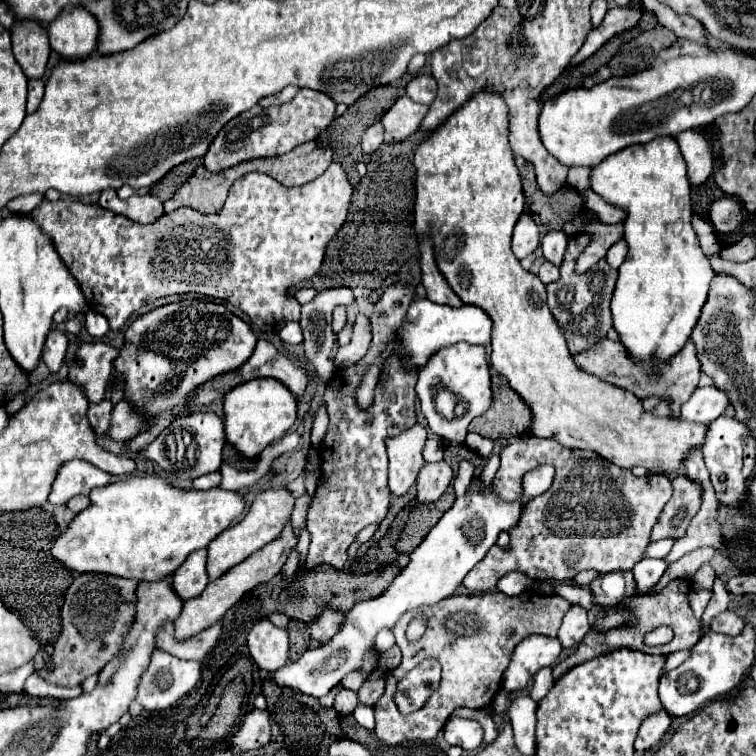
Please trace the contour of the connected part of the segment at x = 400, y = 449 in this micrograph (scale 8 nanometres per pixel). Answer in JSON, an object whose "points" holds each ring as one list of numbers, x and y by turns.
{"points":[[420,424,386,440,390,458,388,486,394,496,404,496,408,488,416,482,416,476,424,466,422,458,424,442,426,442,426,428]]}

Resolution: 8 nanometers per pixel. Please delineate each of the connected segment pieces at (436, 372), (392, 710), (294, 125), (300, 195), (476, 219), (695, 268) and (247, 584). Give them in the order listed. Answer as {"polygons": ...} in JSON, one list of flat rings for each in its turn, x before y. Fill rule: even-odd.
{"polygons":[[[458,342,454,346,442,348,436,356,430,358,430,362,420,370,418,374,418,384,416,384,416,394,420,398,420,408,422,414,428,420,430,430,450,442,464,442,468,434,468,426,478,414,484,414,490,404,492,404,492,390,490,390,490,368,486,360,486,350,484,346,474,346,466,342],[440,392,452,392,456,398,456,406,450,416,442,414,436,410,436,396]],[[500,590,472,596,452,596,444,602,438,602,436,606,428,606,426,616,430,622,424,636,416,642,406,640,406,626,414,618,414,612,402,614,400,622,394,626,394,636,404,658,397,668,388,672,386,692,374,706,376,736,386,744,400,744,404,740,432,740,444,728,446,718,456,708,480,708,492,704,502,686,502,674,514,648,532,634,556,638,562,618,570,606,572,604,558,594,544,596,534,590,526,590,520,596,506,596],[424,658,436,658,440,662,440,688,418,712,400,714,392,702,392,692,396,690,399,680]],[[300,88,292,100,280,106,268,106,268,108,254,106,252,110,246,110,244,114,232,118,232,122,228,122,224,130,220,130,220,134,214,138,212,146,208,148,208,154,204,156,204,166,210,172,220,172,244,160,286,154,296,146,318,138,332,124,334,110,336,102,332,98,320,94,318,90,308,90,308,88],[258,116,264,118,264,124,260,128,254,128,254,118]],[[332,162,322,176,298,188,286,188,268,174,246,174,232,184,224,208,216,214,178,208,170,214,162,214,152,224,142,226,104,210,98,204,82,204,62,198,50,202,44,198,30,216,52,238,60,258,76,276,90,310,104,314,112,330,122,328,126,320,148,302,172,294,202,294,206,298,218,298,234,304,248,314,258,328,276,326,278,334,284,328,284,322,299,322,301,305,288,294,288,288,310,280,320,270,326,242,344,224,350,198,352,186,346,172,338,162],[160,240,164,240,164,250,158,246]],[[480,92,452,114,426,142,416,156,416,234,430,236,434,258,448,286,464,304,480,306,492,318,492,368,502,374,510,386,528,402,532,410,530,432,538,438,554,438,566,448,594,450,620,468,642,466,654,474,674,474,690,452,702,450,708,424,686,422,674,416,654,416,642,408,642,402,622,388,576,368,554,316,546,306,546,286,532,272,522,270,512,254,510,240,514,224,524,212,524,194,514,154,508,142,508,106,500,94]],[[660,136,648,144,628,146,626,150,610,154,600,162,600,166,590,170,590,188,606,202,628,210,624,220,628,256,618,268,618,280,610,304,612,328,618,332,620,344,626,346,626,354,632,356,632,360,644,362,648,358,660,358,662,362,668,362,688,342,692,328,700,318,714,276,714,270,708,258,702,254,698,236,690,224,690,182,686,178,686,162,676,140,670,136]],[[288,522,288,526,284,526,284,534,280,534,280,538,276,538,276,542,270,542,268,546,264,546,264,550,258,550,256,554,252,554,252,558,248,558,248,560,240,562,238,566,234,566,232,570,228,570,220,580,210,582,200,596,184,602,184,608,182,608,180,616,174,620,176,638,178,640,190,638,190,636,202,632,204,628,208,628,210,624,216,624,230,610,230,606,234,606,244,594,248,594,258,584,264,584,268,580,272,580,282,570,286,558,294,550,296,542,298,542,298,536,294,534,292,524]]]}

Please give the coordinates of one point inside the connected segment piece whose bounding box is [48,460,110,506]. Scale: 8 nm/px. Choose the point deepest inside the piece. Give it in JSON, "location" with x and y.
{"location":[76,477]}

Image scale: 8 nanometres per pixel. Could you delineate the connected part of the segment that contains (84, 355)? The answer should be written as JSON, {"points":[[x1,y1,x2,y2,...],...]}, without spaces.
{"points":[[104,342,82,344,76,356,68,362,68,378,86,392,90,402,102,402,106,398,106,388,110,384,116,358,118,350]]}

